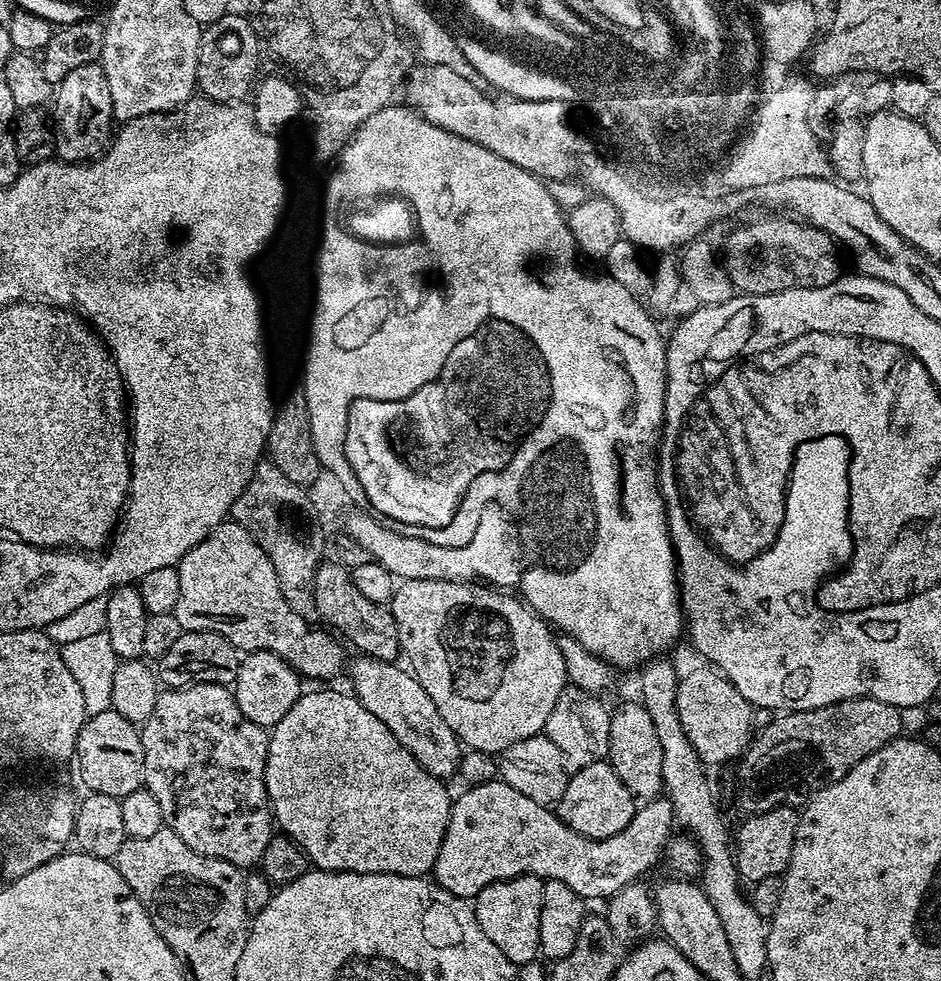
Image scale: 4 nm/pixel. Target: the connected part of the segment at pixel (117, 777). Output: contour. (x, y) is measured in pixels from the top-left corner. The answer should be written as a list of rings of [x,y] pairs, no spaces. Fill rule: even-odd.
[[[111,710],[89,716],[78,734],[74,764],[80,767],[80,780],[88,792],[119,798],[138,790],[144,783],[144,755],[139,727]]]

